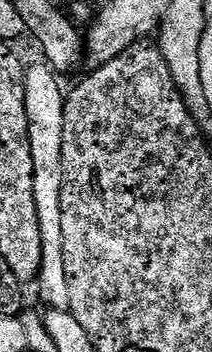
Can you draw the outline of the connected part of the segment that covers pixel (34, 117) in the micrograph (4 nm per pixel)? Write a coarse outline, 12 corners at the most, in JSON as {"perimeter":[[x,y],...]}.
{"perimeter":[[48,64],[29,65],[25,106],[46,262],[64,247],[66,94]]}

